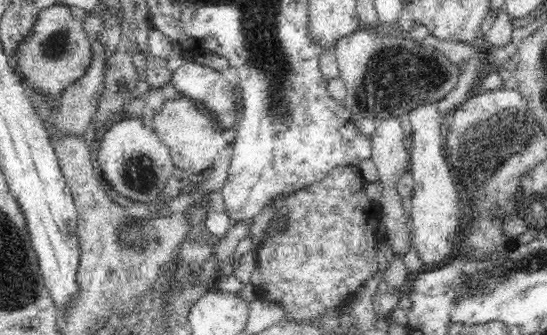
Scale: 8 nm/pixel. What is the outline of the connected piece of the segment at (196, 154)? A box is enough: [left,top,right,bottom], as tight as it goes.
[152,95,230,174]

